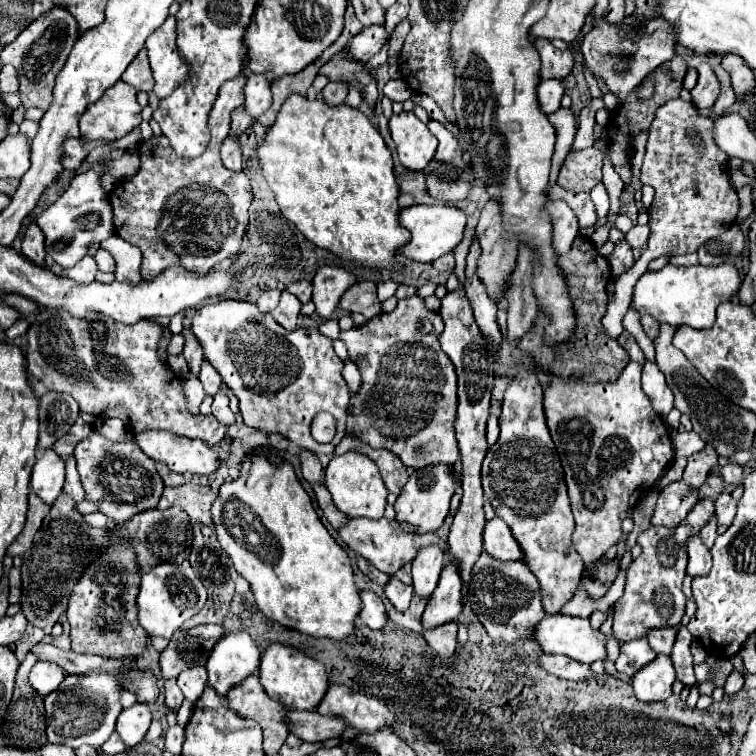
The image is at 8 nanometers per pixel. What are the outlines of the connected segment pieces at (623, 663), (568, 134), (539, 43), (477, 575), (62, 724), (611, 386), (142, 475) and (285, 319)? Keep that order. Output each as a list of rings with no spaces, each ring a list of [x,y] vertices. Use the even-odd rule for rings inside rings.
[[[646,637],[644,639],[634,639],[632,643],[624,643],[620,647],[620,657],[616,661],[616,669],[626,673],[628,677],[634,677],[636,671],[640,671],[644,665],[648,665],[656,653],[650,649]]]
[[[558,109],[552,115],[548,115],[548,119],[556,127],[556,151],[554,151],[552,173],[550,173],[550,185],[556,185],[556,177],[564,163],[564,157],[572,149],[572,141],[576,135],[576,117],[570,109]]]
[[[536,39],[534,41],[540,59],[542,59],[542,79],[564,79],[574,69],[574,55],[570,49],[556,49],[548,39]]]
[[[482,551],[476,565],[472,567],[470,591],[466,603],[478,615],[478,621],[484,625],[490,639],[514,643],[518,639],[532,637],[534,627],[546,615],[538,587],[540,583],[536,575],[524,563],[498,561],[490,557],[486,551]]]
[[[66,675],[60,687],[44,697],[48,743],[72,749],[80,745],[100,749],[114,731],[116,719],[122,711],[118,699],[122,691],[122,687],[116,687],[116,675]]]
[[[630,361],[616,383],[568,383],[564,379],[552,379],[550,375],[550,385],[544,389],[546,421],[562,461],[570,507],[576,519],[572,543],[584,563],[600,559],[620,539],[620,511],[632,509],[640,495],[658,483],[664,469],[674,457],[670,433],[662,417],[652,411],[652,405],[644,395],[640,387],[640,373],[640,363]],[[584,495],[588,495],[588,507],[582,503]]]
[[[92,431],[90,437],[82,439],[76,449],[76,469],[80,473],[80,483],[86,493],[86,501],[92,501],[98,505],[98,511],[104,513],[112,525],[110,531],[120,533],[124,523],[130,521],[136,513],[154,509],[162,497],[164,483],[158,475],[154,461],[140,451],[134,439],[130,441],[108,441],[98,431]]]
[[[282,291],[280,295],[280,303],[278,307],[272,311],[272,317],[278,325],[282,325],[286,331],[294,331],[296,329],[296,321],[300,315],[300,307],[302,303],[288,291]]]

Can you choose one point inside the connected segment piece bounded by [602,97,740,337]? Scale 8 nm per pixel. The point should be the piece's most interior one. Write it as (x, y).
(693, 203)

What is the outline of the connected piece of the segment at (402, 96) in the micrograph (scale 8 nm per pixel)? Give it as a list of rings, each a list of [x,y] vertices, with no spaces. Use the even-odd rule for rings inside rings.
[[[390,79],[390,81],[384,85],[382,93],[384,93],[390,101],[400,101],[400,103],[404,103],[406,99],[412,97],[412,89],[408,87],[408,83],[404,83],[404,79]]]

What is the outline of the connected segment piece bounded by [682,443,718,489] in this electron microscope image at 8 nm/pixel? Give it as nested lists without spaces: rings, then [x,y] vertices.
[[[708,443],[702,451],[694,453],[692,457],[688,457],[688,465],[686,465],[686,469],[684,469],[682,481],[688,483],[690,487],[698,489],[716,467],[718,467],[718,453],[716,453],[716,449]]]

